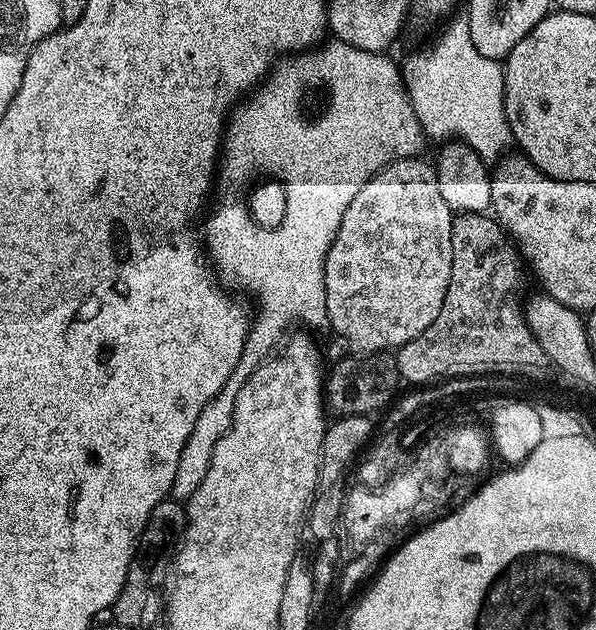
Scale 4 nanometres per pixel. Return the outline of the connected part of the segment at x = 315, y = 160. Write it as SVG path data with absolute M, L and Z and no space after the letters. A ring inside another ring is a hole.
M326 42L313 50L287 55L279 59L266 79L231 111L224 125L220 149L221 179L223 176L230 184L246 184L249 180L257 181L259 177L278 180L286 191L287 221L291 225L298 224L298 228L283 226L273 231L261 228L250 215L247 201L233 200L230 196L215 206L210 217L205 217L204 248L217 279L227 289L251 292L258 299L258 312L256 308L250 333L244 342L244 354L240 354L240 362L236 362L232 378L228 378L220 394L200 410L200 418L196 418L196 426L192 426L192 434L188 434L184 454L180 454L176 482L172 482L170 491L170 496L179 502L188 502L192 494L196 494L204 474L208 474L208 462L216 442L220 442L228 426L232 426L236 398L240 390L244 390L244 382L248 382L256 369L270 359L291 331L289 328L294 323L303 324L306 328L327 327L324 266L328 250L336 238L336 230L340 230L344 210L348 210L348 202L356 198L364 182L371 180L381 168L386 168L393 160L409 160L421 153L418 151L424 143L422 127L412 110L410 93L402 83L399 65L393 64L388 57L380 52L360 50L337 42Z

